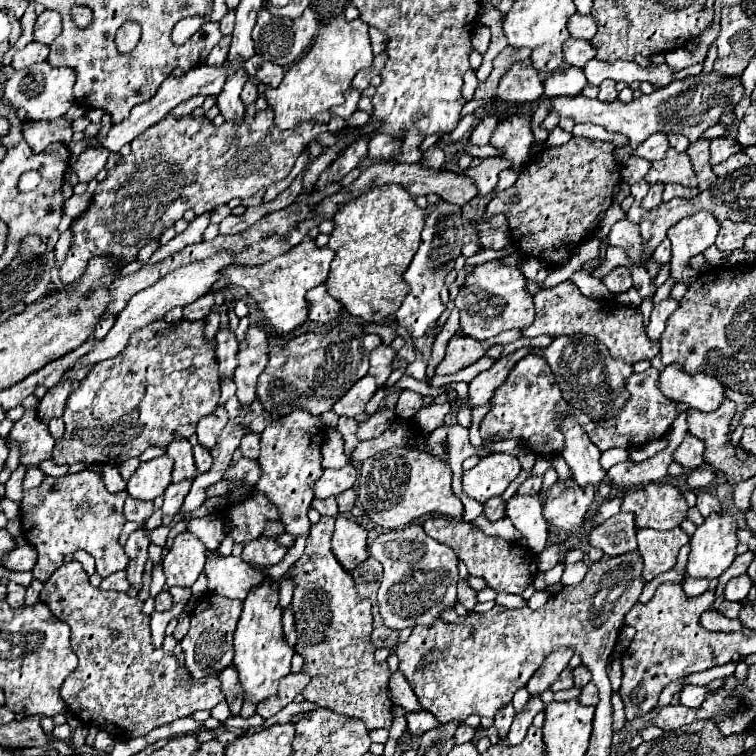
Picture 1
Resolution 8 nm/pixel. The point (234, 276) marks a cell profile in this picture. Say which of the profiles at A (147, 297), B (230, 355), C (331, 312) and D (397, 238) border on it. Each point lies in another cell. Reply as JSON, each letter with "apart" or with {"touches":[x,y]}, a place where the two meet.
{"A":{"touches":[226,268]},"B":"apart","C":{"touches":[306,298]},"D":{"touches":[330,262]}}

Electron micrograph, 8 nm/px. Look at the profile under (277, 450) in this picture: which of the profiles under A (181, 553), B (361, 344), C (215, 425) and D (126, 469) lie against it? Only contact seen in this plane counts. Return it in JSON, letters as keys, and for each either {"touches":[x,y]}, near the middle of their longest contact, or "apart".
{"A":"apart","B":{"touches":[297,409]},"C":"apart","D":"apart"}

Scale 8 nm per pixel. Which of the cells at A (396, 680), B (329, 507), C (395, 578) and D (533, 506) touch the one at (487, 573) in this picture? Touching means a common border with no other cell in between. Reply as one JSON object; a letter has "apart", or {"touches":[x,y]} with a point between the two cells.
{"A":"apart","B":"apart","C":{"touches":[439,542]},"D":{"touches":[532,550]}}

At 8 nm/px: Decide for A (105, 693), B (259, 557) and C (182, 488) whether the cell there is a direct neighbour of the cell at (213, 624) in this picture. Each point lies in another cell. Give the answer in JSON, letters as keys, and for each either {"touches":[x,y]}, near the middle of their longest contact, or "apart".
{"A":{"touches":[204,676]},"B":"apart","C":"apart"}

